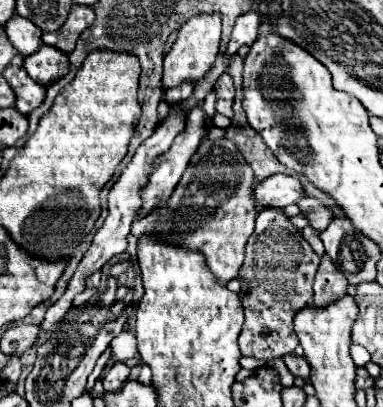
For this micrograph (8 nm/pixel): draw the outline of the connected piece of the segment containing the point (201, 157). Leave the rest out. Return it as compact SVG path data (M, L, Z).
M204 140L200 150L196 150L196 154L192 156L192 162L188 164L182 180L178 182L174 194L170 196L170 200L152 210L150 214L146 214L144 218L136 218L136 222L132 224L132 234L134 236L142 236L146 232L156 232L160 234L164 240L168 242L178 242L184 248L194 248L200 250L206 256L206 262L210 266L210 270L220 278L220 282L228 282L230 278L238 276L238 270L244 262L244 248L248 238L252 236L254 230L254 220L256 220L256 202L254 202L254 174L252 174L252 166L248 166L248 162L244 162L244 156L240 154L238 146L234 142L228 140Z

